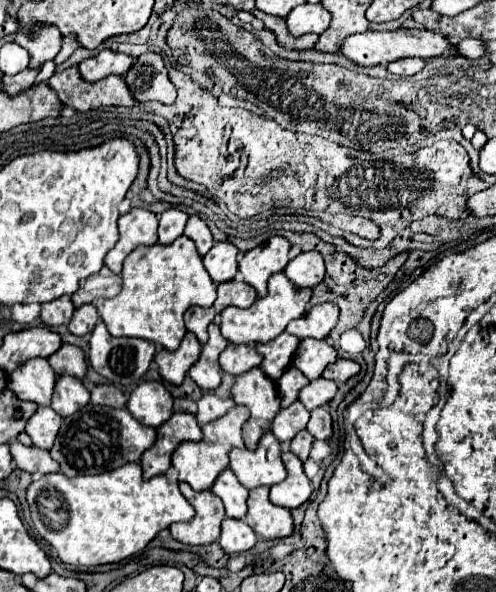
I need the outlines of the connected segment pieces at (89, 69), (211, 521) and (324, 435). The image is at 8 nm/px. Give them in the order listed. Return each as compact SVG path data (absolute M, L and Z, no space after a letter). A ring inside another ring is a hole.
M101 50L97 56L87 58L79 64L81 76L89 82L101 80L109 74L119 74L123 76L133 64L133 56L129 54L121 54L121 52L113 52L113 50Z
M179 482L181 494L195 508L193 520L187 524L171 524L171 536L183 544L211 544L219 538L221 522L225 518L223 502L211 490L195 492L189 484Z
M315 408L311 412L311 420L307 424L307 430L311 432L311 436L315 440L327 440L333 434L333 424L331 424L331 416L325 408Z

